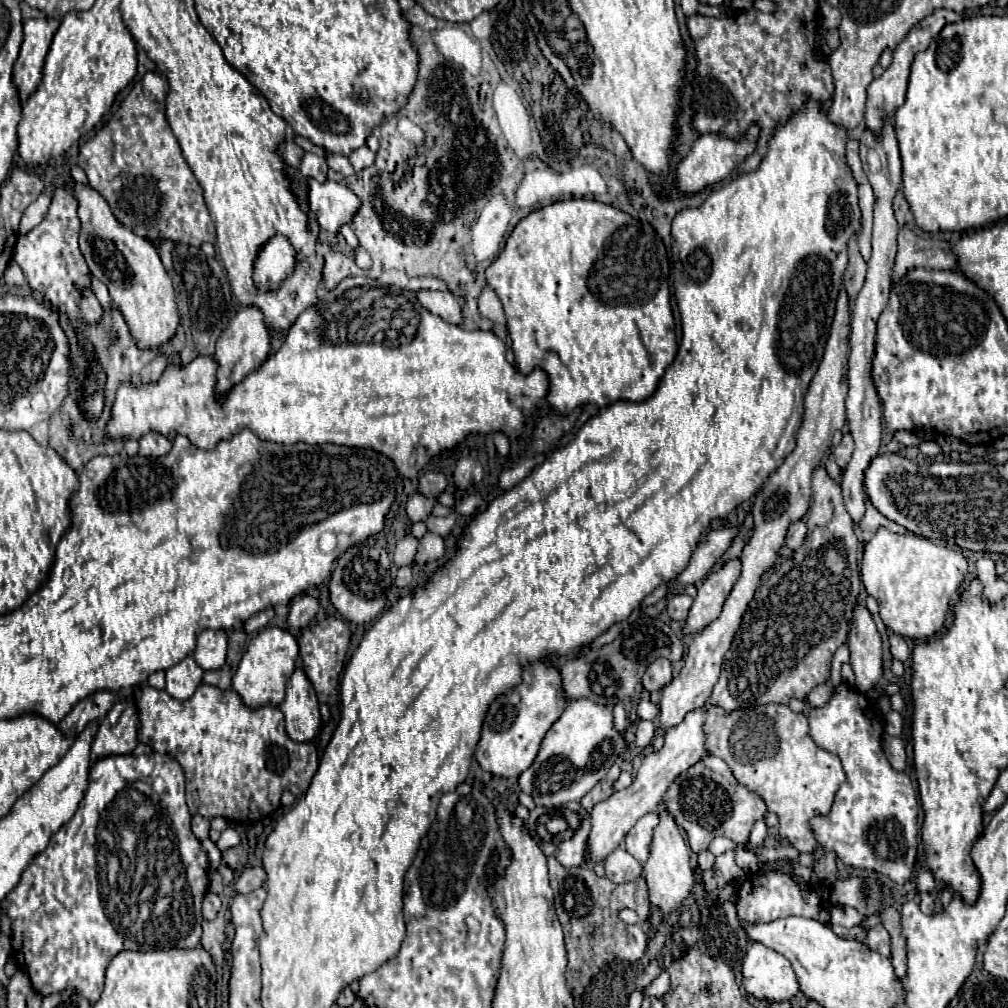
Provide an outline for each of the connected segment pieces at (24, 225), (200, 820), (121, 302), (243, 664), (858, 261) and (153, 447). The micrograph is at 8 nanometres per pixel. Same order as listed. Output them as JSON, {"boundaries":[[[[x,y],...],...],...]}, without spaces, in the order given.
{"boundaries":[[[[42,193],[32,205],[28,205],[24,209],[24,215],[22,215],[22,221],[20,221],[20,235],[26,235],[28,231],[32,231],[48,213],[48,207],[50,207],[50,195]]],[[[194,815],[192,817],[192,833],[198,839],[206,839],[208,831],[210,831],[210,821],[206,817],[202,817],[202,815]]],[[[76,181],[66,183],[72,187],[78,201],[78,219],[80,219],[80,251],[86,259],[86,265],[94,277],[106,283],[112,301],[122,311],[124,319],[132,327],[132,335],[140,347],[158,347],[164,341],[174,337],[174,331],[180,323],[176,311],[174,289],[156,249],[142,237],[126,229],[110,211],[106,199],[92,189]]],[[[264,627],[262,631],[258,631],[252,637],[252,641],[238,665],[238,671],[232,679],[232,689],[252,709],[262,707],[262,705],[280,705],[284,701],[286,683],[296,669],[298,657],[300,657],[300,649],[298,649],[298,641],[294,635],[290,635],[288,631],[278,629],[278,627]]],[[[852,235],[848,241],[848,267],[844,271],[844,289],[848,291],[850,305],[854,305],[858,291],[864,285],[866,277],[866,261],[858,251],[858,235]]],[[[148,433],[140,439],[140,455],[144,457],[162,457],[172,449],[172,443],[160,433]]]]}

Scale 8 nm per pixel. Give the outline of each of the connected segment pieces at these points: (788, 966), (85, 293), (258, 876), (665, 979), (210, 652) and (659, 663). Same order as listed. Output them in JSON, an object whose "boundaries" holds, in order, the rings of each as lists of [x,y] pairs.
{"boundaries":[[[[754,943],[746,953],[742,977],[746,991],[756,999],[788,1001],[800,991],[792,963],[764,943]]],[[[76,287],[80,291],[80,313],[88,323],[98,323],[102,317],[102,305],[90,289]]],[[[246,867],[240,875],[238,875],[238,893],[250,893],[258,887],[262,887],[266,881],[266,871],[264,867]]],[[[662,971],[662,975],[656,981],[652,981],[652,985],[646,989],[646,997],[664,995],[668,989],[670,989],[670,977],[668,977],[668,971]]],[[[206,629],[198,635],[196,649],[192,657],[204,671],[216,671],[226,661],[226,633],[224,631],[212,631]]],[[[656,659],[656,663],[652,663],[652,667],[648,667],[648,671],[644,673],[642,685],[646,691],[660,691],[662,687],[666,687],[672,681],[672,665],[668,663],[668,659]]]]}

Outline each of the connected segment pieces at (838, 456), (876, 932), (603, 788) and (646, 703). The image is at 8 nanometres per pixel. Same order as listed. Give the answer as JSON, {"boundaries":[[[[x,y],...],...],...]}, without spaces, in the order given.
{"boundaries":[[[[844,433],[842,441],[834,447],[834,459],[836,459],[840,469],[844,469],[848,465],[848,459],[852,457],[852,451],[854,451],[854,439],[852,439],[850,433]]],[[[882,923],[874,925],[870,931],[868,931],[868,939],[864,941],[872,951],[878,951],[880,955],[884,957],[890,957],[890,935],[888,931],[884,929]]],[[[612,765],[610,771],[608,771],[608,775],[606,775],[588,795],[584,795],[584,799],[580,801],[582,807],[584,807],[586,811],[592,811],[592,807],[594,807],[596,803],[608,799],[608,797],[614,793],[614,781],[618,779],[618,775],[620,775],[620,767],[618,767],[618,765]]],[[[642,699],[640,701],[640,705],[638,705],[638,715],[640,715],[640,719],[656,719],[658,717],[658,713],[660,713],[660,709],[658,709],[658,705],[654,705],[654,703],[650,703],[650,699]]]]}

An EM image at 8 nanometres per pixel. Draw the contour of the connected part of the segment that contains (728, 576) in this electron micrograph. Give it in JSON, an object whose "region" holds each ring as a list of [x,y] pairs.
{"region":[[[740,557],[722,563],[718,571],[712,571],[702,581],[702,585],[698,587],[694,605],[690,609],[684,633],[702,631],[708,623],[712,623],[712,619],[720,615],[722,605],[730,595],[730,589],[736,583],[738,575],[740,575]]]}

